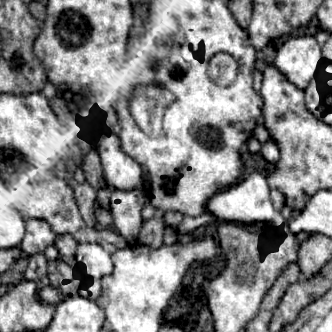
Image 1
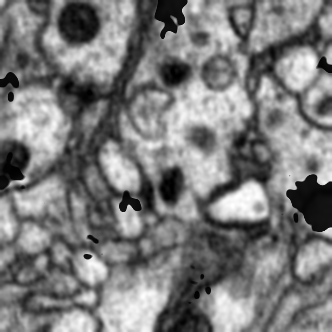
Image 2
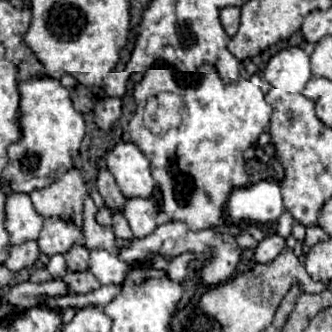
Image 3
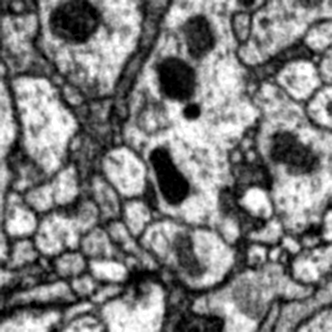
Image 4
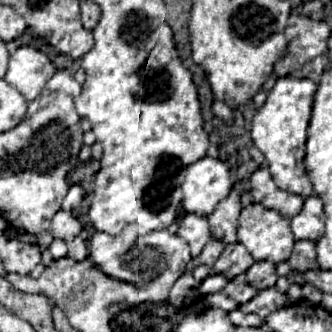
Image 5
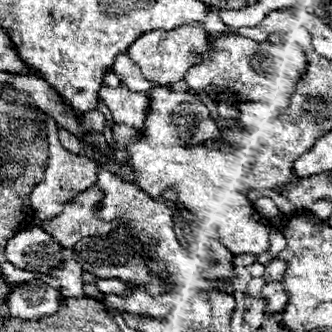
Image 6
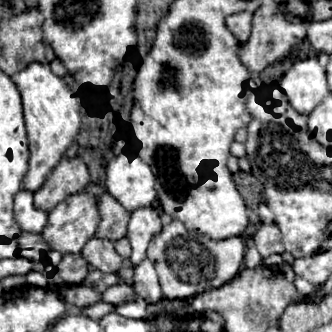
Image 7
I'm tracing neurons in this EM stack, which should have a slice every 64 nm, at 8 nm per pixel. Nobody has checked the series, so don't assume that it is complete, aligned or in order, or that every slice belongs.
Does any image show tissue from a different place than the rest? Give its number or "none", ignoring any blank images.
6

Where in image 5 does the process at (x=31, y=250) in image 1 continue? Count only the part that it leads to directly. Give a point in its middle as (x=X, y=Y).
(x=272, y=241)

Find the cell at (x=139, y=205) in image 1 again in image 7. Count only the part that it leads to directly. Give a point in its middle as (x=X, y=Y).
(x=144, y=225)

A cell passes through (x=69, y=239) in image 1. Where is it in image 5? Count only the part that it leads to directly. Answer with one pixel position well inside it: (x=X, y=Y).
(x=261, y=275)

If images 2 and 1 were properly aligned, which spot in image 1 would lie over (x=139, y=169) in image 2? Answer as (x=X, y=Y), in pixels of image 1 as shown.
(x=140, y=167)

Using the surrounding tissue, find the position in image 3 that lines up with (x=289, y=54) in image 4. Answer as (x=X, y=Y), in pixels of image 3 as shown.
(x=283, y=48)

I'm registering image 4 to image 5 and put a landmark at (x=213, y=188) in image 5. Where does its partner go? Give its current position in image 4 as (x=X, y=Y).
(x=120, y=177)

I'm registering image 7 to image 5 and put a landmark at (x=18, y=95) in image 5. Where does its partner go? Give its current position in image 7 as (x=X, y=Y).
(x=313, y=105)

